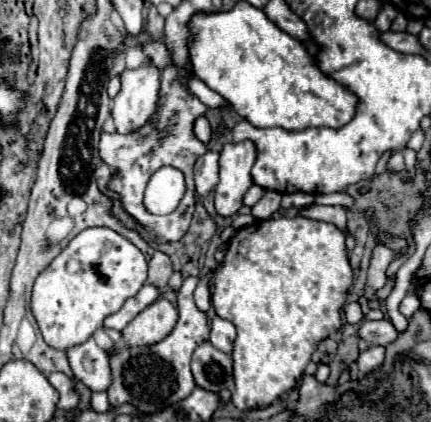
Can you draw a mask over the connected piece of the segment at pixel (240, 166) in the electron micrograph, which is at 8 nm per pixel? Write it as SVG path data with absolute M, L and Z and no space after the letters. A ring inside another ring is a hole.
M251 141L225 143L219 159L219 183L215 189L215 209L221 217L233 217L243 207L243 197L253 185L251 167L255 163L255 145Z

